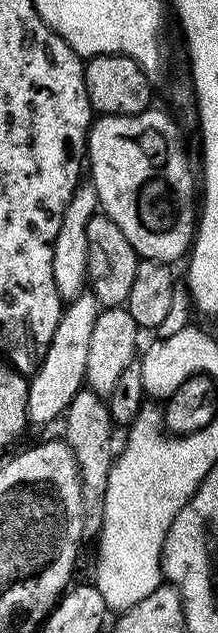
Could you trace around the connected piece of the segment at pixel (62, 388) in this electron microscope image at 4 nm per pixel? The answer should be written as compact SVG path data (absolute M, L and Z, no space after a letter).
M84 289L75 300L68 302L61 312L51 343L36 373L32 374L28 389L28 415L35 426L57 420L64 414L71 399L84 386L88 348L101 306L92 290Z

